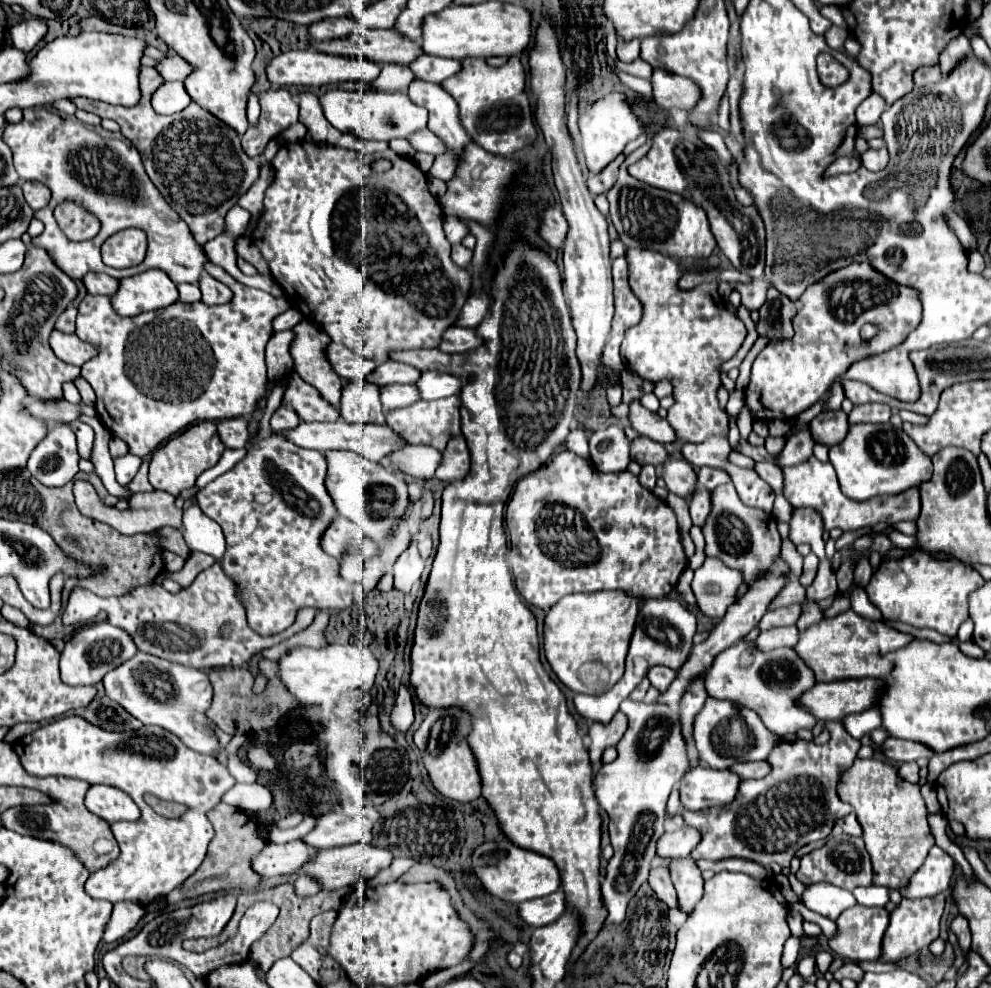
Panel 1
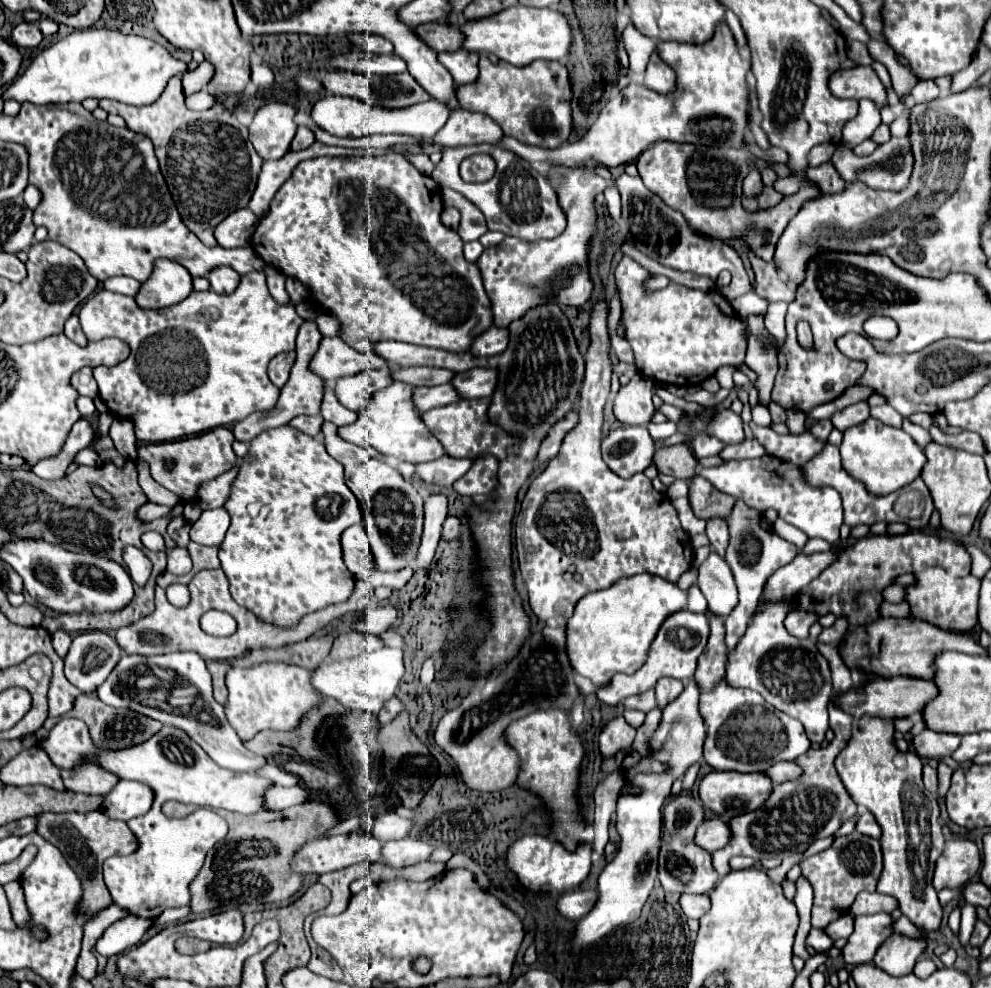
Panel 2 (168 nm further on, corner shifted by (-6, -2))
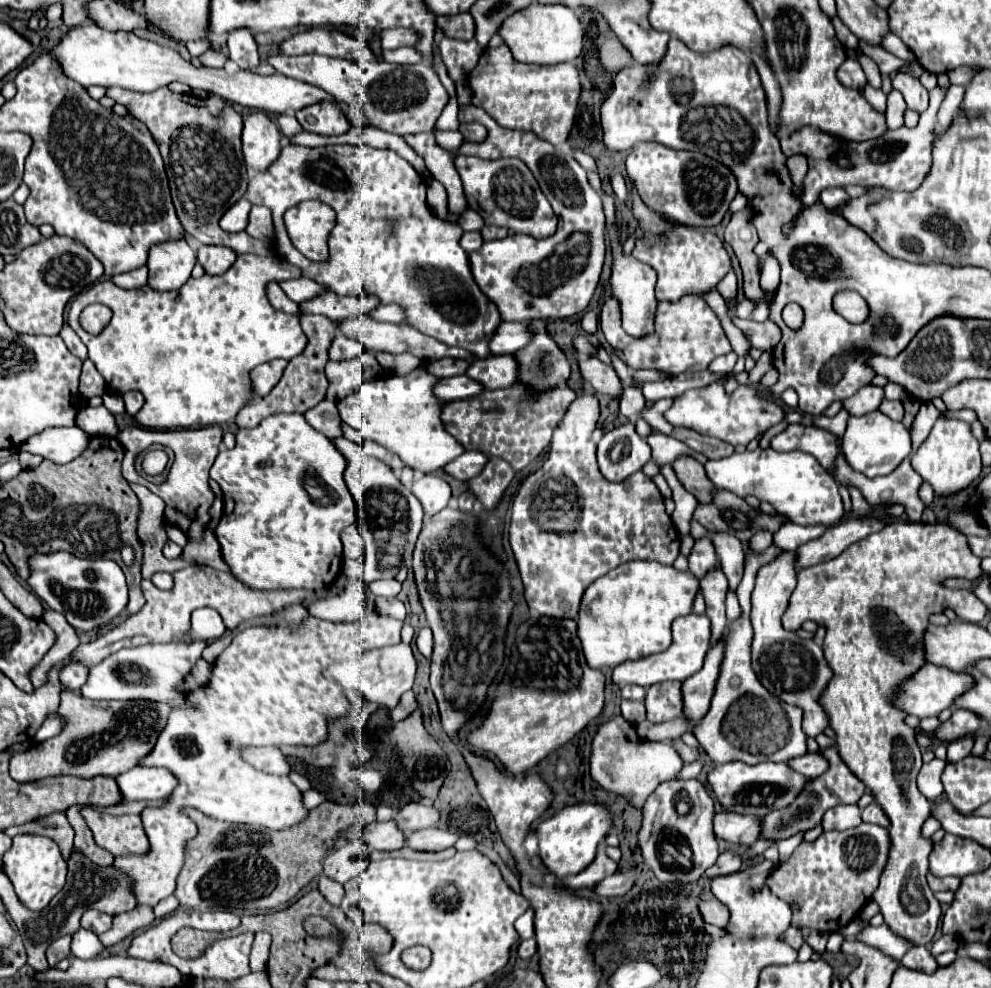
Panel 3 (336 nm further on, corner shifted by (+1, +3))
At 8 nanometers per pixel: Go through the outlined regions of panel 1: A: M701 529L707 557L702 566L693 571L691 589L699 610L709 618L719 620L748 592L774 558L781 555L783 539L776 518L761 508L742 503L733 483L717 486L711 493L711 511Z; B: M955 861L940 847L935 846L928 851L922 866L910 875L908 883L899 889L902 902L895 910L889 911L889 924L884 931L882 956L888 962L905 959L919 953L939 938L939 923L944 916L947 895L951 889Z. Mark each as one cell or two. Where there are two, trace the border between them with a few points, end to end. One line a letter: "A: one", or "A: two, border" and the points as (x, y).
A: two, border (707, 557), (715, 557), (729, 567), (737, 569), (751, 583)
B: two, border (946, 895), (941, 892), (929, 897), (903, 898)

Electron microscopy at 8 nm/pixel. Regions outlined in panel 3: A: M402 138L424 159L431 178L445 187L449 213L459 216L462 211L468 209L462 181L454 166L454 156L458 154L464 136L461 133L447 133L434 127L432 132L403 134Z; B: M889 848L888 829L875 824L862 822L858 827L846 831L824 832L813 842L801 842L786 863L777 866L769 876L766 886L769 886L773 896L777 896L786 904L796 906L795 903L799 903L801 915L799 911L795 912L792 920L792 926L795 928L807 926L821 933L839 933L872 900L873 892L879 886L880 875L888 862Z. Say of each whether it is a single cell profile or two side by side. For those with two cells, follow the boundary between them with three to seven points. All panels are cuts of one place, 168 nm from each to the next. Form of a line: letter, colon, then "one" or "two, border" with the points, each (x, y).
A: two, border (433, 132), (434, 138), (454, 155)
B: one

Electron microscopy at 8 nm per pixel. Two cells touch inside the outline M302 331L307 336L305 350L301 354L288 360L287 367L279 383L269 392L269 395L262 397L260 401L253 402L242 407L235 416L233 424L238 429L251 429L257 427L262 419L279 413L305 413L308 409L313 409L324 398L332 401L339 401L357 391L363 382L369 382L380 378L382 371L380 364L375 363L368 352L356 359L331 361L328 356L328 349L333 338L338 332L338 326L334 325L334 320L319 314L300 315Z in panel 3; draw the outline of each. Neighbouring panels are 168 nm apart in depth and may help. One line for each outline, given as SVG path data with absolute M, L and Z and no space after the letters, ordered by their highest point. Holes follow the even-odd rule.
M319 314L300 315L302 331L307 336L305 350L301 354L288 360L287 367L279 383L269 392L269 395L262 397L260 401L253 402L242 407L235 416L233 424L238 429L251 429L257 427L262 419L279 413L305 413L308 409L313 409L320 401L326 398L328 380L324 373L324 367L328 363L328 349L333 338L338 332L338 326L334 325L334 320Z
M364 351L356 359L331 361L324 367L328 380L326 391L327 400L339 401L357 391L363 382L380 378L382 371L380 364L375 363Z

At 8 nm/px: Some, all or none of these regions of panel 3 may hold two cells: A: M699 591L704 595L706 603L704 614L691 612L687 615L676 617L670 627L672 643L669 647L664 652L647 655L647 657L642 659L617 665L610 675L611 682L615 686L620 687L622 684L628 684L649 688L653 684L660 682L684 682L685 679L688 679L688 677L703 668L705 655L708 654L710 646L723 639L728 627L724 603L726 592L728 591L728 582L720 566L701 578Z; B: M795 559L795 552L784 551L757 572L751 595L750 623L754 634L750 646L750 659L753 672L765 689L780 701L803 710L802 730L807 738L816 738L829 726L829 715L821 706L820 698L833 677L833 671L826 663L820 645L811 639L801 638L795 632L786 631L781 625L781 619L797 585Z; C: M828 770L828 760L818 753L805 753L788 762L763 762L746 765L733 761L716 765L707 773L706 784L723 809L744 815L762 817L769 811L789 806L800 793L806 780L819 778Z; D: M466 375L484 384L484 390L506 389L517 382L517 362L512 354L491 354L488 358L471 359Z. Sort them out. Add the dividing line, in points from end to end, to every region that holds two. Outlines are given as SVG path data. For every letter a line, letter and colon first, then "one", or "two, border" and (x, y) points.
A: two, border (704, 614), (709, 621), (710, 645)
B: one
C: two, border (788, 762), (787, 765), (789, 767), (808, 779)
D: one

